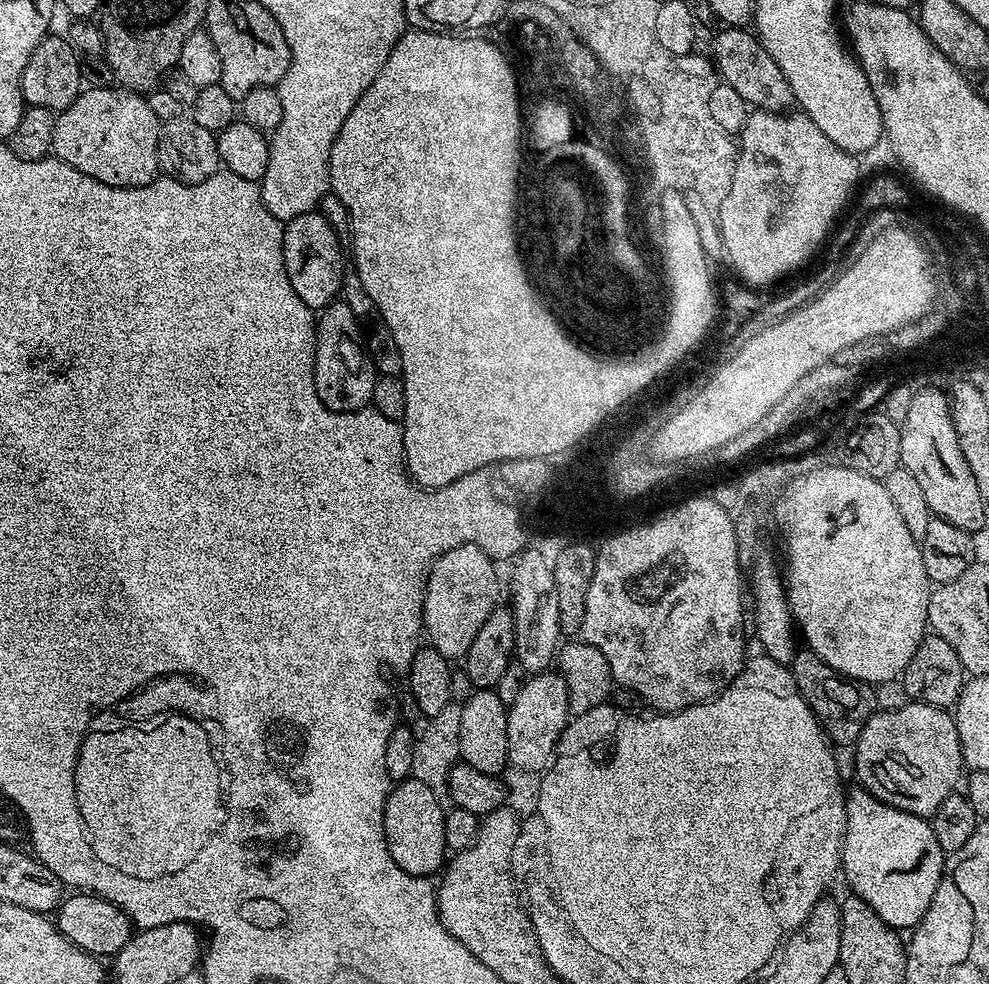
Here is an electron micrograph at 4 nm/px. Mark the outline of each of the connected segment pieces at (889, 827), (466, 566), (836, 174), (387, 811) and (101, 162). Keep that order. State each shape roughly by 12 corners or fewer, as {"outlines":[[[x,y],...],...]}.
{"outlines":[[[844,798],[842,876],[892,928],[930,910],[946,853],[925,817]],[[476,544],[441,554],[426,640],[449,662],[498,606],[497,565]],[[753,111],[722,206],[771,281],[829,239],[859,159],[803,112]],[[414,779],[389,791],[384,837],[405,876],[446,864],[445,805]],[[123,86],[56,116],[55,159],[115,188],[160,172],[162,121]]]}

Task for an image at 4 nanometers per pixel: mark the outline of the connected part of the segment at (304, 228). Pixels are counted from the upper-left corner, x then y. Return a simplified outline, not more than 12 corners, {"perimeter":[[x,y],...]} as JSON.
{"perimeter":[[324,213],[284,224],[284,265],[313,310],[341,295],[346,252]]}

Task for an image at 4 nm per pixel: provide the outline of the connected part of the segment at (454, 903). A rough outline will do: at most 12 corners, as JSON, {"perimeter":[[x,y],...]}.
{"perimeter":[[510,808],[483,817],[436,888],[458,942],[539,942],[518,898]]}

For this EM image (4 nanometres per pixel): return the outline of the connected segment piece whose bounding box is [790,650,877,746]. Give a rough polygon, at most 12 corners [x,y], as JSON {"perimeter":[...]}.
{"perimeter":[[797,651],[795,691],[833,745],[855,745],[873,685]]}

